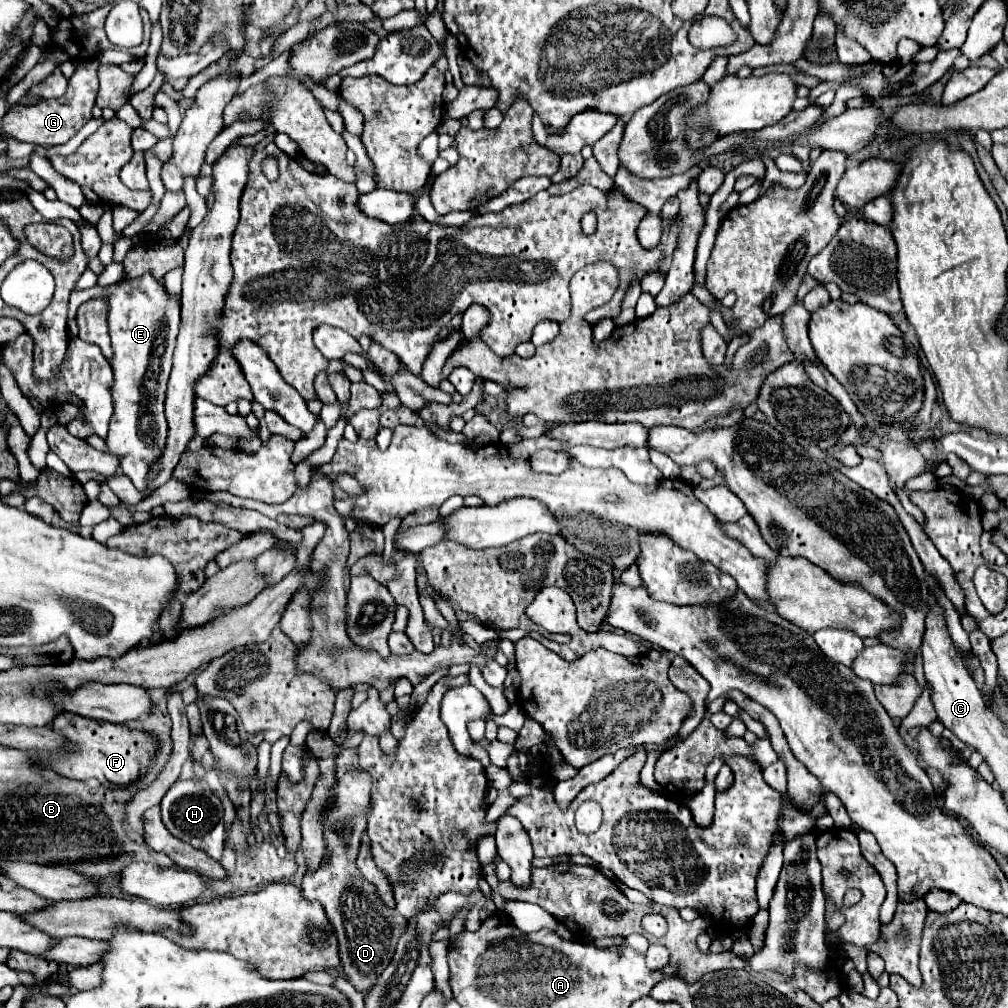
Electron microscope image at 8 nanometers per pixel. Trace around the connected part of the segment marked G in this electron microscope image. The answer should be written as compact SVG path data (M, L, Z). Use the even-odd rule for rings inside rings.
M85 60L79 62L75 74L69 80L67 92L57 98L57 100L41 100L37 104L13 104L9 106L7 114L1 120L3 134L7 138L19 140L19 142L31 142L39 146L57 146L65 144L87 120L91 120L91 110L95 108L95 98L97 98L97 88L99 88L99 78L97 78L97 68L99 60Z

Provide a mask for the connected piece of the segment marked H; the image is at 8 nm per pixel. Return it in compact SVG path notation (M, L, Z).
M195 778L175 780L173 786L167 790L167 794L161 800L161 818L173 836L179 836L183 842L205 850L211 858L221 860L223 840L225 840L223 806L215 794L201 788L199 780L195 780Z

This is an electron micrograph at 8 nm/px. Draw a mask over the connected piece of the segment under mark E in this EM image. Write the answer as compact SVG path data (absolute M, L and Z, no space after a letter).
M153 274L139 278L125 278L105 288L89 288L71 294L69 320L75 318L77 306L83 300L103 298L107 302L107 324L111 336L111 368L115 374L113 402L115 414L107 436L107 448L121 458L121 472L127 474L135 488L145 492L149 488L149 466L157 462L167 442L167 418L165 418L165 392L171 372L171 356L181 322L181 298L167 292L163 280Z

